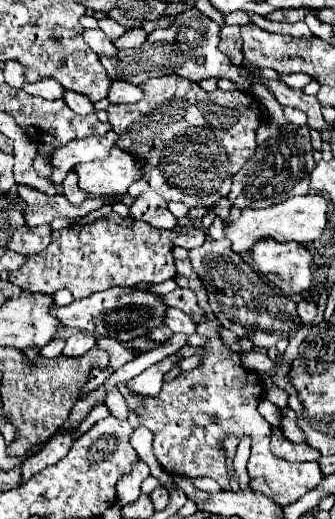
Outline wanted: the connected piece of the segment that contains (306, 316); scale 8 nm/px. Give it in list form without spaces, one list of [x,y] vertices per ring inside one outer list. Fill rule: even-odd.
[[[303,299],[297,305],[297,313],[299,313],[299,319],[301,319],[303,325],[313,325],[313,319],[317,315],[317,303]]]

